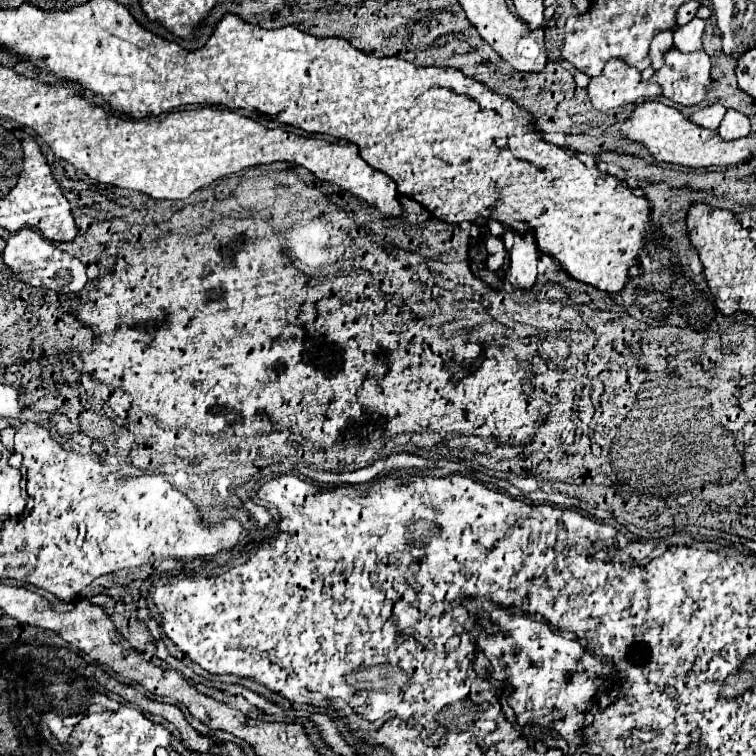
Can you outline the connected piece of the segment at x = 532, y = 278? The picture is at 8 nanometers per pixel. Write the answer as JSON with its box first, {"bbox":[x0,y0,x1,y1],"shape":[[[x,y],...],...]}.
{"bbox":[506,234,540,290],"shape":[[[532,234],[516,236],[514,246],[510,250],[510,270],[506,272],[506,280],[514,288],[530,290],[536,284],[538,258],[540,258],[540,252],[536,248]]]}

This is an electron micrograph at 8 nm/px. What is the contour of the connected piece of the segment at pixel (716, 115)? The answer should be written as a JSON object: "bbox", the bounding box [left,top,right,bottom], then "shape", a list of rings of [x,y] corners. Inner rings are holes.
{"bbox":[690,104,726,130],"shape":[[[712,104],[712,106],[708,106],[706,110],[694,112],[694,114],[690,116],[690,120],[692,120],[696,126],[704,126],[704,128],[708,128],[708,130],[716,130],[716,128],[720,126],[724,114],[726,114],[726,108],[724,108],[722,104]]]}

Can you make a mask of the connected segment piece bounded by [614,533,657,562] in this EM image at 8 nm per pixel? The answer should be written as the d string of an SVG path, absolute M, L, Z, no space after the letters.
M621 533L616 534L616 540L614 540L614 546L616 546L616 548L622 548L622 550L632 556L636 562L647 557L656 545L657 542L654 540L645 541L644 543L641 541L631 543L631 541L627 540L626 536Z

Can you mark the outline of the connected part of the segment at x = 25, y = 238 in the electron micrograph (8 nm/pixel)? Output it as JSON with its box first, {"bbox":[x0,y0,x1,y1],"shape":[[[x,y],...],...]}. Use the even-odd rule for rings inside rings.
{"bbox":[4,228,88,294],"shape":[[[22,228],[20,232],[10,236],[6,250],[4,250],[4,262],[16,274],[16,278],[20,278],[22,282],[26,282],[30,286],[42,286],[42,288],[54,290],[58,294],[80,292],[88,282],[86,268],[78,258],[72,258],[66,252],[60,252],[50,240],[42,238],[40,232],[36,232],[32,228]]]}

